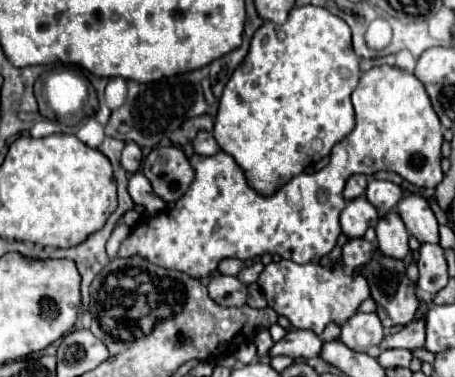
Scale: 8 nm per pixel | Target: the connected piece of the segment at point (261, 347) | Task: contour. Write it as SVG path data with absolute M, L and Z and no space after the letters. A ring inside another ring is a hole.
M260 329L260 331L254 335L254 343L256 343L256 347L258 347L258 355L260 355L260 357L266 357L266 351L270 351L270 347L274 345L274 341L272 341L272 337L270 337L270 333L268 333L266 329Z

